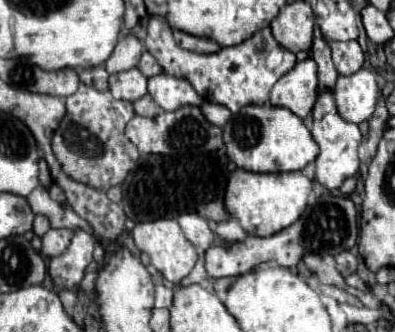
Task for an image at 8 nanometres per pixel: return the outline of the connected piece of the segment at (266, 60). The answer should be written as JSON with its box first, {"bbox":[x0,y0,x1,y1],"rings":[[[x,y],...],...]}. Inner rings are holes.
{"bbox":[145,17,295,113],"rings":[[[151,17],[147,25],[147,37],[145,37],[145,49],[157,59],[157,63],[163,67],[167,75],[183,77],[187,79],[199,97],[211,103],[219,103],[229,107],[231,113],[237,113],[241,107],[249,103],[265,105],[269,101],[269,91],[277,83],[277,79],[295,65],[295,55],[291,51],[283,51],[281,45],[275,43],[271,37],[271,29],[261,29],[251,39],[243,41],[241,45],[223,47],[217,53],[211,55],[199,55],[193,51],[181,49],[175,39],[171,27],[161,17]]]}

